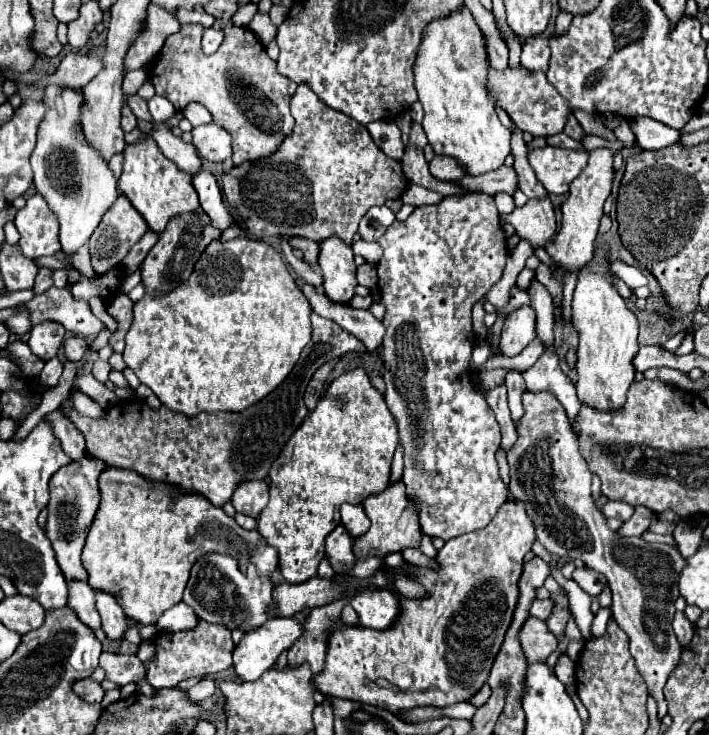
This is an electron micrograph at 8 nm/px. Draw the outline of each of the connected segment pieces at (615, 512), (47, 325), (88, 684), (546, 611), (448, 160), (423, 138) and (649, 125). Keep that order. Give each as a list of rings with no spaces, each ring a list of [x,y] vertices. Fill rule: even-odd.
[[[609,501],[603,507],[603,515],[605,517],[615,517],[619,521],[629,521],[631,515],[633,515],[633,507],[627,505],[627,503],[621,503],[621,501]]]
[[[43,321],[43,323],[31,327],[31,335],[29,335],[27,343],[37,357],[47,361],[47,359],[55,357],[63,339],[65,339],[65,329],[59,323]]]
[[[91,677],[73,681],[73,691],[75,691],[81,699],[85,699],[87,703],[101,703],[101,699],[103,699],[103,695],[105,695],[103,687],[101,687],[97,681],[93,681]]]
[[[535,599],[531,603],[531,609],[529,609],[529,613],[533,617],[541,619],[541,621],[545,621],[551,615],[551,611],[553,611],[553,601],[551,599]]]
[[[435,155],[429,163],[429,171],[439,181],[459,181],[465,175],[465,169],[457,163],[457,159],[447,155]]]
[[[413,123],[413,129],[411,129],[411,135],[409,135],[409,143],[411,145],[417,145],[417,147],[425,147],[427,145],[427,135],[423,131],[423,127],[419,123]]]
[[[651,117],[631,121],[631,129],[633,129],[633,133],[637,137],[637,145],[641,149],[663,149],[681,139],[679,129],[673,129]]]

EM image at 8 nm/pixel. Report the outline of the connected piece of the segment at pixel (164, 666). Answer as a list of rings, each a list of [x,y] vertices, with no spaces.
[[[197,619],[197,625],[187,631],[179,633],[169,633],[169,631],[159,631],[153,637],[153,643],[157,647],[153,659],[145,661],[145,681],[153,685],[155,689],[161,687],[173,687],[183,679],[191,677],[207,677],[221,673],[231,667],[231,647],[235,645],[231,639],[231,631],[225,625],[217,623],[207,623],[205,619]]]

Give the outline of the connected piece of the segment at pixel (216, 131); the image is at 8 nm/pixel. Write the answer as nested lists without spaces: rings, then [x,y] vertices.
[[[215,123],[195,127],[191,135],[193,135],[191,143],[203,159],[213,163],[223,163],[225,159],[231,157],[231,137]]]

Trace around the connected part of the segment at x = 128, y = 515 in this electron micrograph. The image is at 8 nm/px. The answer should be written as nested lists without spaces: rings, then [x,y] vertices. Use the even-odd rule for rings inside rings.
[[[107,467],[99,475],[99,491],[101,503],[83,549],[83,565],[87,565],[89,571],[89,585],[117,595],[125,615],[143,625],[155,625],[163,611],[181,601],[193,563],[201,555],[209,553],[213,545],[219,547],[221,543],[237,543],[241,549],[235,549],[231,557],[237,559],[241,571],[247,571],[249,565],[255,565],[259,575],[273,575],[277,571],[277,565],[273,565],[273,547],[267,541],[263,543],[257,531],[239,527],[233,517],[215,507],[201,493],[185,493],[183,489],[167,483],[149,483],[143,475],[117,467]]]

